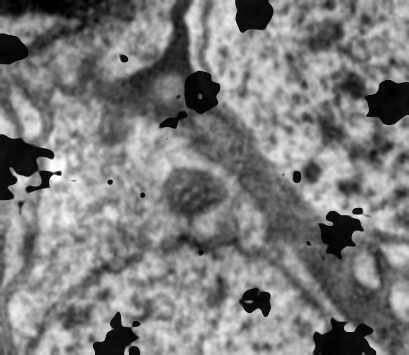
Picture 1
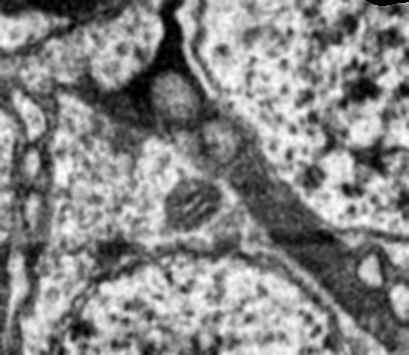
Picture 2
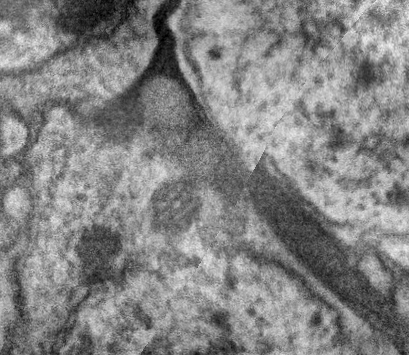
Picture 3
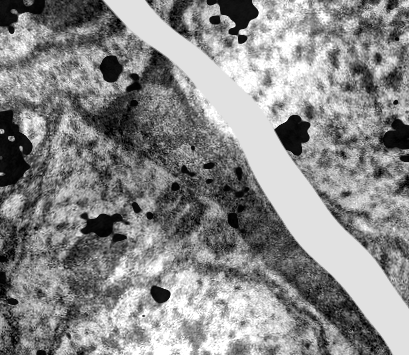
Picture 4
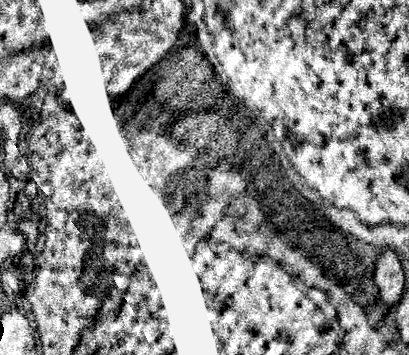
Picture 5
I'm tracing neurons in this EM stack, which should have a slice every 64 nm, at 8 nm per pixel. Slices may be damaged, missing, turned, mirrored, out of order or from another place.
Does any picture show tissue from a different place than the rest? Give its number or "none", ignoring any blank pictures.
none

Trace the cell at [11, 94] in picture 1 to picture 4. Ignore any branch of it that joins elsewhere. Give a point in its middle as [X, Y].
[34, 127]

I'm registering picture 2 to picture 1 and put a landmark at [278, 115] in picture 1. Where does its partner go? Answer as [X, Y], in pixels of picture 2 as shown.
[283, 112]

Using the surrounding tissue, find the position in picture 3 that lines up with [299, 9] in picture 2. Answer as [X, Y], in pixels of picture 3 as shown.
[294, 9]

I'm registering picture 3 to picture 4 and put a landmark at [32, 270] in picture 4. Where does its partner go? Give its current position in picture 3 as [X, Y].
[46, 258]

